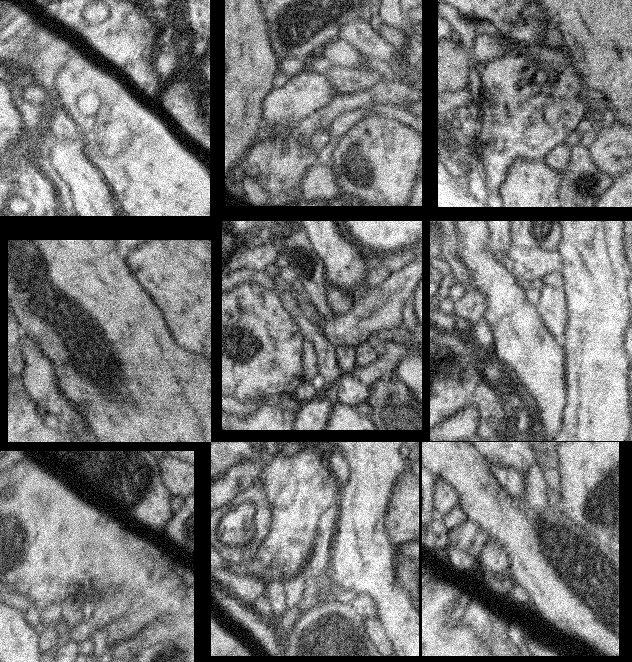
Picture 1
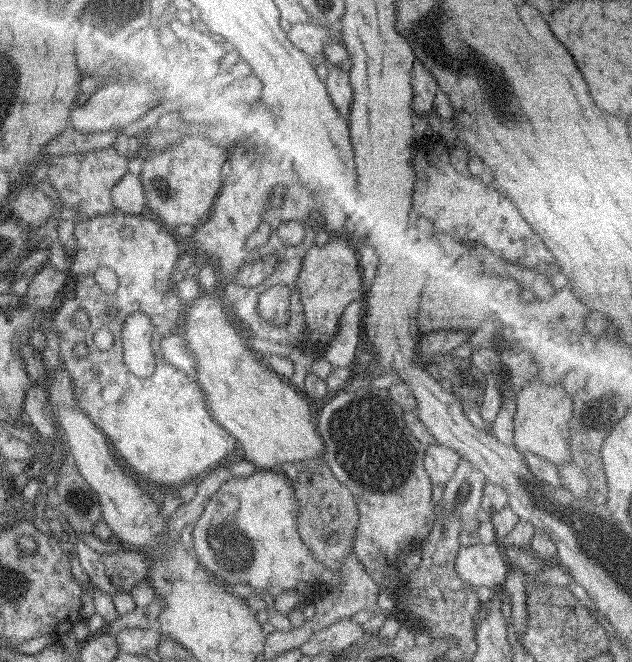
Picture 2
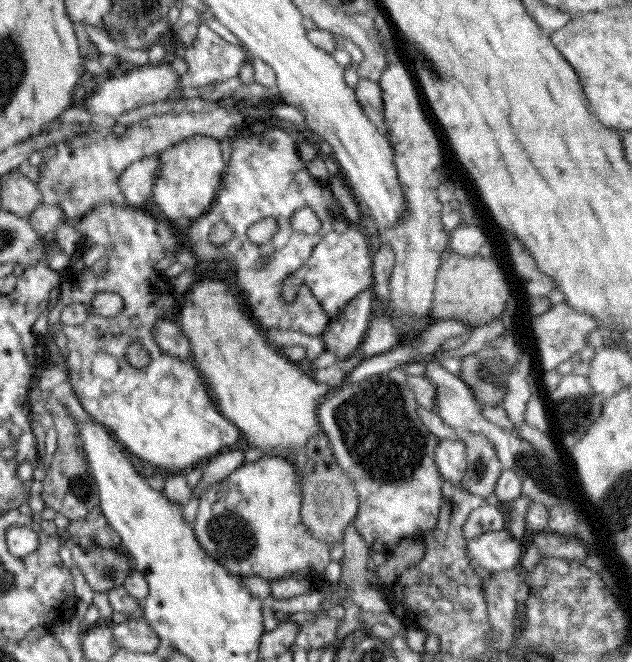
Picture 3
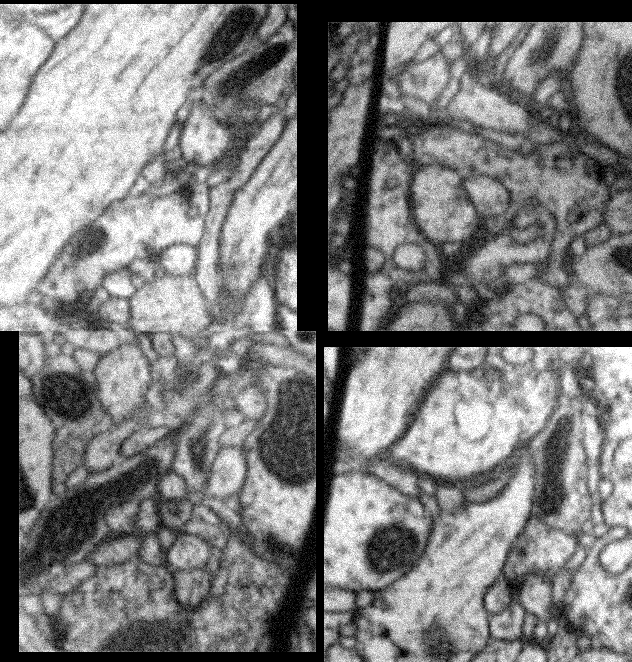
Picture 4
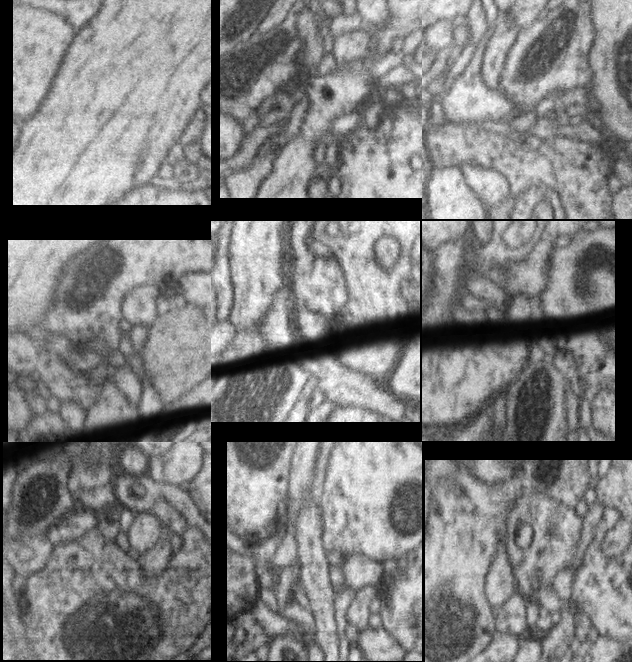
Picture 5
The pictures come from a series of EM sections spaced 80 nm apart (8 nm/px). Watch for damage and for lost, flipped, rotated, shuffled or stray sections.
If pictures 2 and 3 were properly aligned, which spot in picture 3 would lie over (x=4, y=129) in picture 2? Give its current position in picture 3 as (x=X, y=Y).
(x=2, y=120)

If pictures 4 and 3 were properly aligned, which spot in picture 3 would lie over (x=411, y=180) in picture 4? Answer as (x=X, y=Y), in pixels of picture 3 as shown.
(x=222, y=157)

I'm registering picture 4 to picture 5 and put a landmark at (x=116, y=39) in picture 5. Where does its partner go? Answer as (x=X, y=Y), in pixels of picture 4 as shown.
(x=95, y=55)

